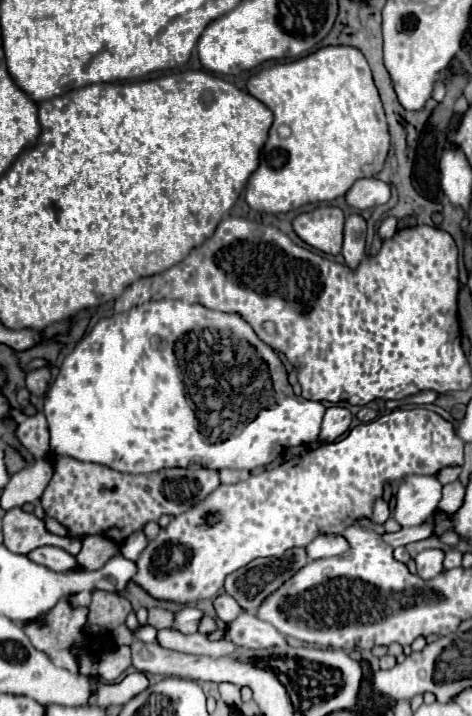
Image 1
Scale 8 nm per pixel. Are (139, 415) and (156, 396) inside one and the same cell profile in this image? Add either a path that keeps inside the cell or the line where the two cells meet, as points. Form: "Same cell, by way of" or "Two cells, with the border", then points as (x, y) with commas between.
Same cell, by way of (146, 424)

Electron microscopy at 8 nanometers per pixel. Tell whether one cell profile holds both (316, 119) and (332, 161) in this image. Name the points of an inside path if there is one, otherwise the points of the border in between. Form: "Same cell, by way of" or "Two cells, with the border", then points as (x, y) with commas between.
Same cell, by way of (324, 142)

